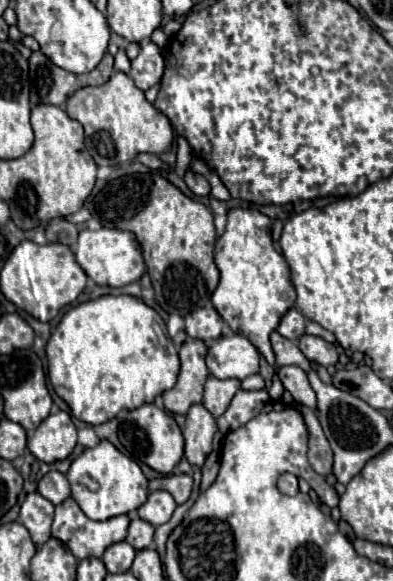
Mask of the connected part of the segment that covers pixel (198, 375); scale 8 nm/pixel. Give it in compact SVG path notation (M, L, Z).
M188 338L182 348L180 348L180 376L178 376L178 382L174 388L166 390L162 394L164 398L164 408L172 414L186 414L188 408L192 404L198 404L202 402L202 394L204 394L204 382L208 378L208 368L206 368L206 352L208 352L208 346L202 342L202 340L194 340L194 338Z

